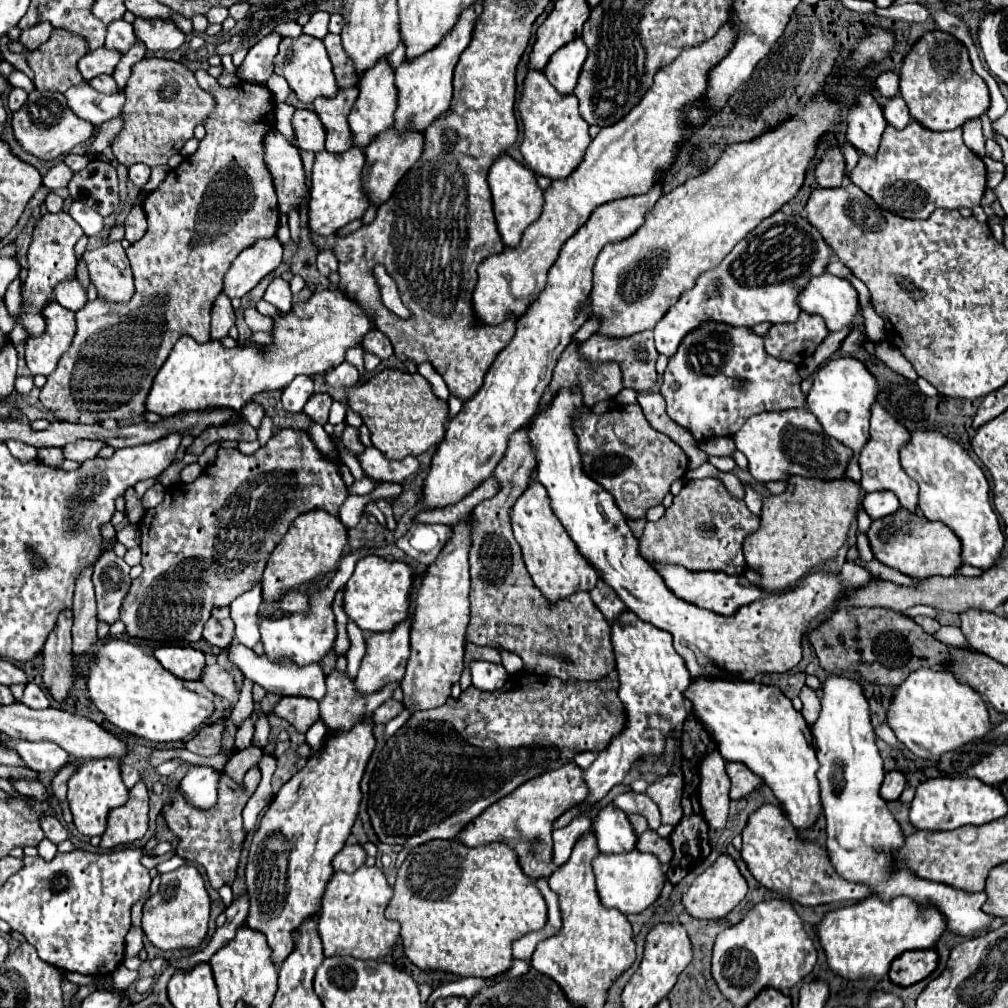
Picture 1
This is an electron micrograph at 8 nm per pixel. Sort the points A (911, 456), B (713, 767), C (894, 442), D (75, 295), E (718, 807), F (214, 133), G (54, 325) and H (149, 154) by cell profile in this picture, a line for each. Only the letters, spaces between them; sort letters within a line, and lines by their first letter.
A
B E
C
D
F
G
H

